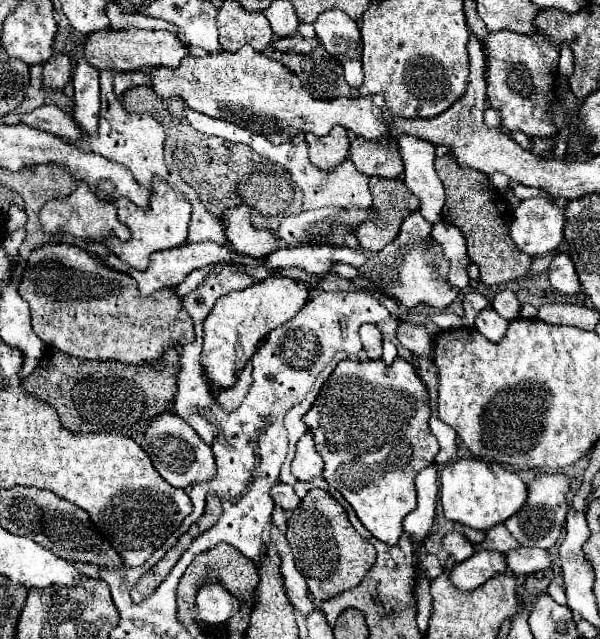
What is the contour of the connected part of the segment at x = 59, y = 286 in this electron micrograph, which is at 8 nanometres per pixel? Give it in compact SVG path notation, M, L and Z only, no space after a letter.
M56 242L34 250L22 274L20 296L30 304L36 336L70 356L146 364L158 360L168 346L194 342L192 318L174 288L144 298L132 276L112 270L80 246Z

